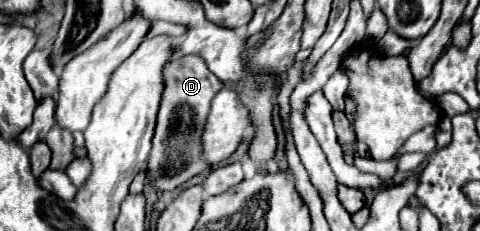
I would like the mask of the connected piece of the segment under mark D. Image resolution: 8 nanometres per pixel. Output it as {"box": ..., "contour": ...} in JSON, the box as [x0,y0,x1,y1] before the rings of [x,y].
{"box":[147,55,221,191],"contour":[[[195,55],[171,59],[171,65],[167,65],[167,73],[163,73],[163,77],[167,79],[167,87],[163,89],[163,101],[157,113],[153,151],[147,161],[147,171],[151,183],[157,189],[167,191],[205,171],[207,163],[201,157],[201,131],[209,113],[211,97],[221,89],[221,83],[207,69],[205,61]]]}

